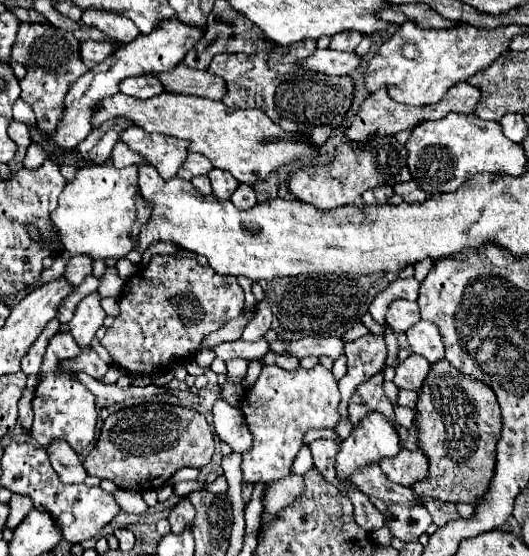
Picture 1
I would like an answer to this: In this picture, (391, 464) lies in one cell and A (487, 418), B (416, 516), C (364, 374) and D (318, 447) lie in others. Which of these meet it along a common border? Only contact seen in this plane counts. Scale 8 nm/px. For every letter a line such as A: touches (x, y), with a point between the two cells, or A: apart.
A: touches (427, 467)
B: apart
C: apart
D: apart

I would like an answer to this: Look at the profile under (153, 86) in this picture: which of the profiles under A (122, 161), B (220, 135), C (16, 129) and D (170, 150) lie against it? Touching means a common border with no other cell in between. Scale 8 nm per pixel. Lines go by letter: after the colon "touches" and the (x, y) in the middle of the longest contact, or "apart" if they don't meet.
A: apart
B: touches (140, 98)
C: apart
D: apart

